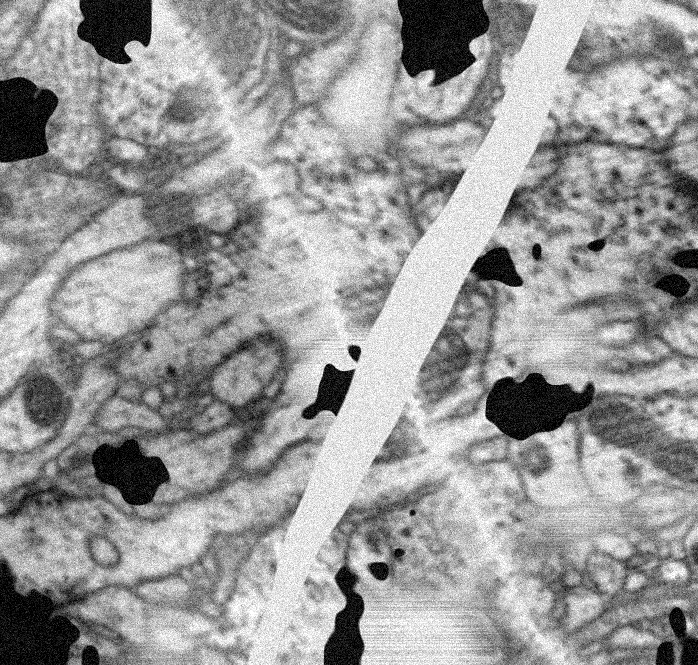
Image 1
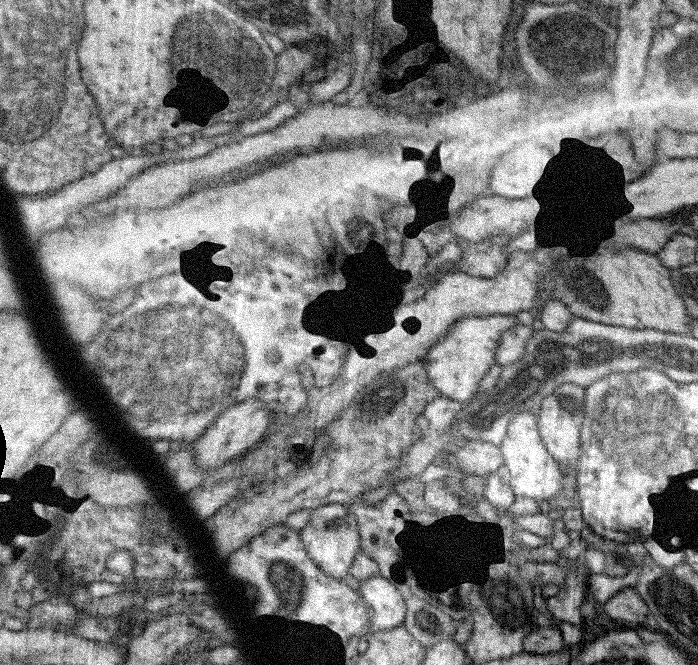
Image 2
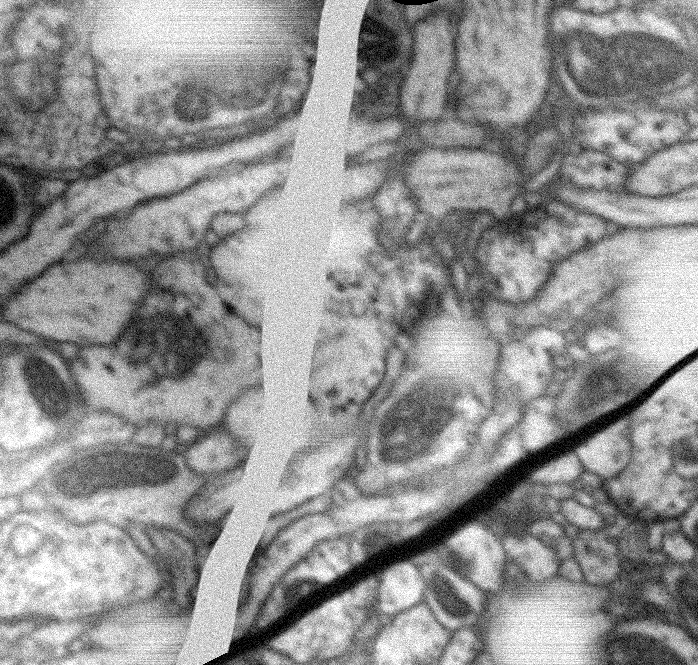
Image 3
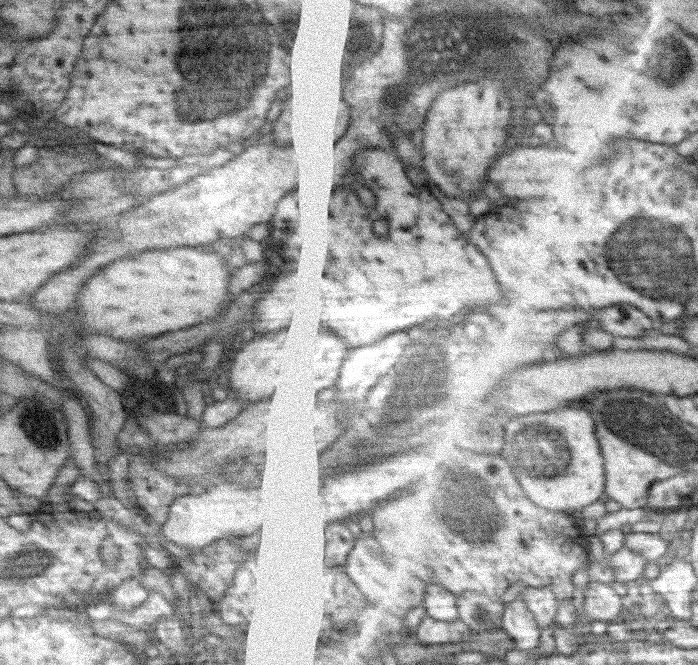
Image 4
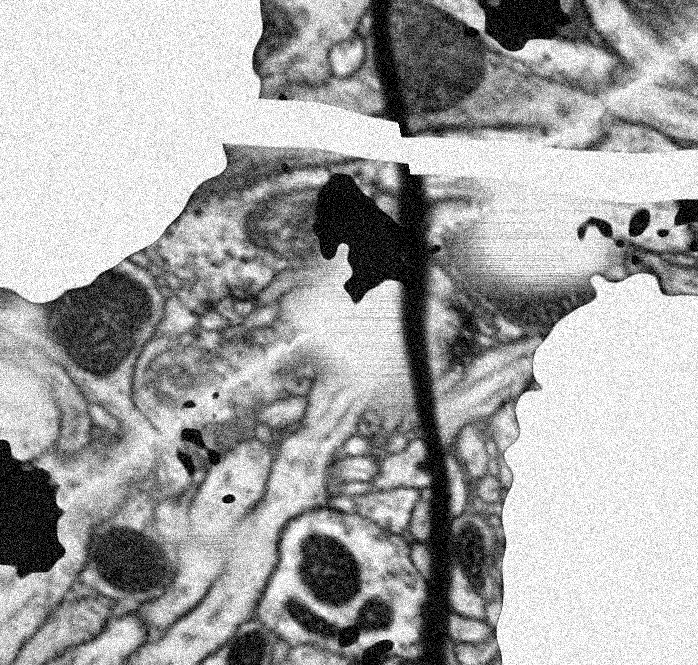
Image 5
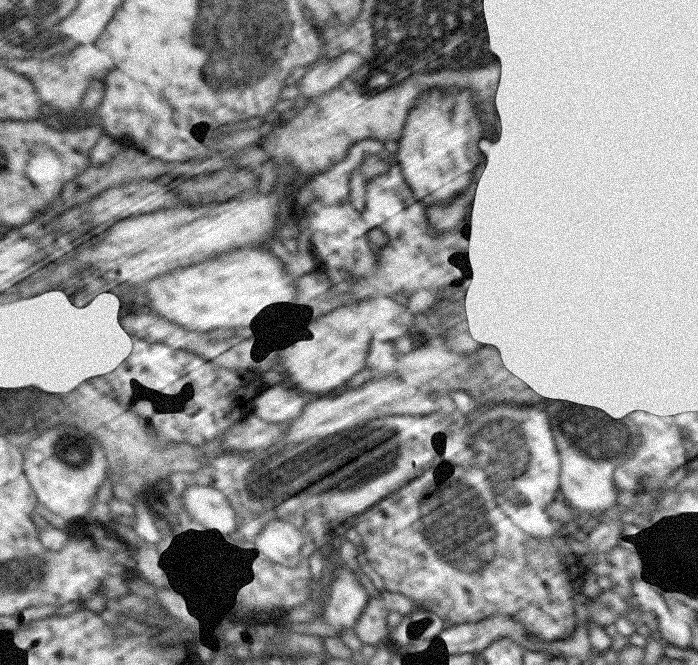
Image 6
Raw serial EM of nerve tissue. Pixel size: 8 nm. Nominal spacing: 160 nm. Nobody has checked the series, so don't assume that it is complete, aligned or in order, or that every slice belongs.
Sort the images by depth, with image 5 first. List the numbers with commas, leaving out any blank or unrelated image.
5, 2, 3, 1, 4, 6

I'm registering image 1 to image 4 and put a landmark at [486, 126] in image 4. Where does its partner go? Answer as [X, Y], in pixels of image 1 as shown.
[452, 102]

